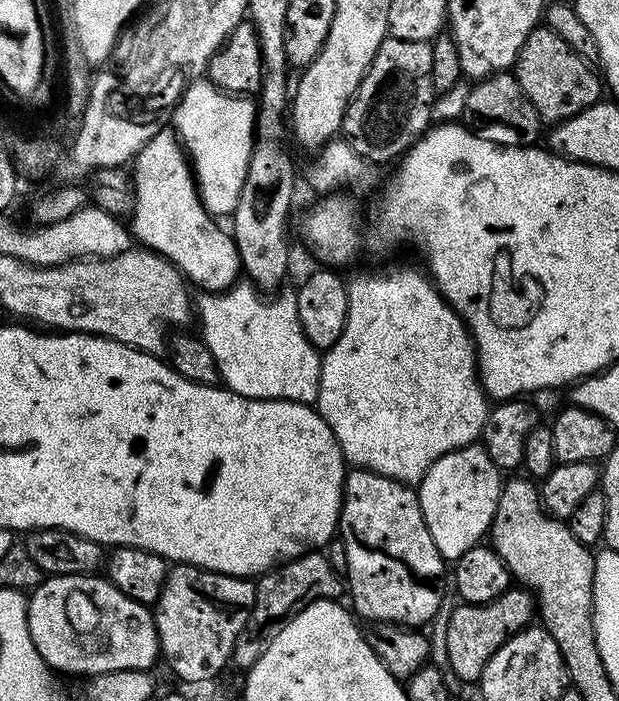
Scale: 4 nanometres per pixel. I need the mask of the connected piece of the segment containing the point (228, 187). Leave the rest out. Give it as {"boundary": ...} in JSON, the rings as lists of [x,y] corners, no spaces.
{"boundary":[[[197,78],[185,87],[175,103],[175,111],[170,121],[191,165],[194,179],[200,189],[200,199],[204,208],[214,218],[231,217],[238,206],[242,194],[242,182],[246,182],[246,170],[252,157],[252,145],[256,130],[257,105],[252,104],[247,95],[225,92],[207,78]]]}

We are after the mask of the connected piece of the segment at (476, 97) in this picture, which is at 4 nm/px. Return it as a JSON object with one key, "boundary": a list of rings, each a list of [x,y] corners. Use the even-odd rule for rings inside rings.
{"boundary":[[[511,71],[496,72],[485,76],[469,87],[466,106],[464,107],[471,127],[486,140],[505,146],[532,146],[537,143],[542,129],[540,115],[534,110],[530,98],[522,94],[522,86],[518,86],[515,75]]]}

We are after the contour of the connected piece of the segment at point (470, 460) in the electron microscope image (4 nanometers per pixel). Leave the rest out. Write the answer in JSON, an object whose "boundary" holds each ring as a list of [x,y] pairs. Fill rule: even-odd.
{"boundary":[[[474,443],[438,458],[438,462],[434,462],[434,466],[430,466],[430,470],[420,479],[418,495],[422,506],[422,518],[426,518],[426,530],[430,530],[430,538],[434,538],[440,556],[446,562],[455,562],[462,558],[466,550],[470,550],[474,544],[481,543],[489,535],[492,519],[500,501],[500,476],[501,469],[496,467],[488,451],[479,443]]]}

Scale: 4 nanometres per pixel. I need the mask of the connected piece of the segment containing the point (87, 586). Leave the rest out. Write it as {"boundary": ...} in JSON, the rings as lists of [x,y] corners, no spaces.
{"boundary":[[[49,575],[44,578],[40,585],[37,586],[33,592],[28,596],[28,621],[30,622],[30,638],[34,638],[34,646],[38,646],[38,654],[42,654],[42,658],[48,667],[60,672],[88,672],[89,677],[97,676],[103,672],[113,672],[114,670],[148,670],[153,666],[152,663],[158,660],[160,656],[160,639],[156,633],[156,621],[153,613],[149,611],[145,605],[139,604],[134,598],[130,598],[126,594],[122,594],[122,590],[118,590],[112,585],[111,580],[101,578],[99,575],[68,575],[68,576],[55,576]]]}

